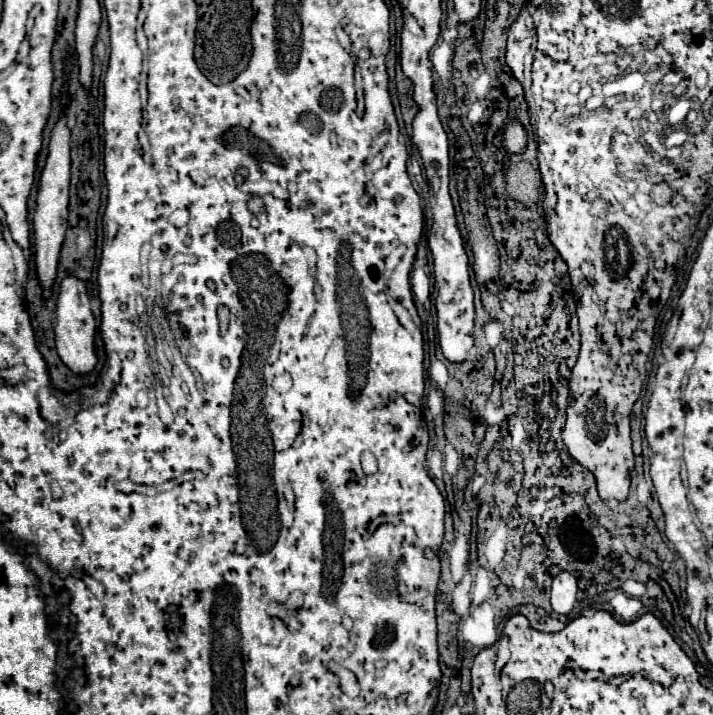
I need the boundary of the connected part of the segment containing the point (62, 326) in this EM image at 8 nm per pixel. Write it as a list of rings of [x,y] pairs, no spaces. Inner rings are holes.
[[[65,276],[59,286],[59,296],[57,296],[57,324],[55,324],[55,346],[57,354],[61,360],[75,372],[75,374],[87,374],[93,370],[97,364],[97,354],[95,354],[95,318],[91,312],[89,296],[85,282],[75,278],[75,276]]]

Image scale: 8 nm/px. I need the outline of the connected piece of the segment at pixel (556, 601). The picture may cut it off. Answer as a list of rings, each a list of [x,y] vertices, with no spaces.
[[[561,572],[553,578],[551,606],[557,614],[569,614],[577,602],[577,580],[569,572]]]

